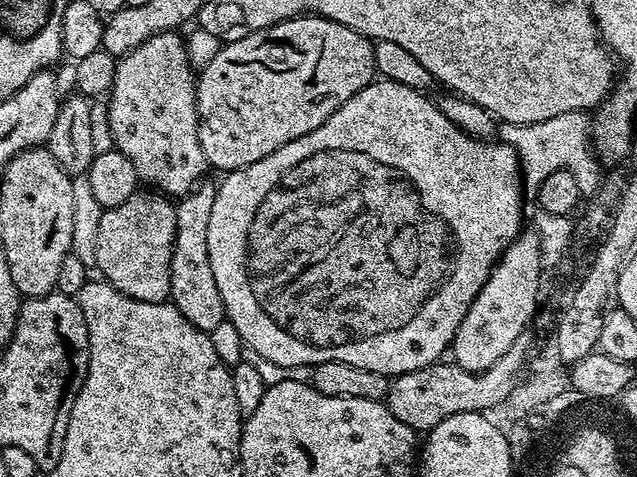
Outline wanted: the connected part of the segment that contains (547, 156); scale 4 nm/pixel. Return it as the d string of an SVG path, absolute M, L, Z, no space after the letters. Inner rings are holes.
M587 112L557 114L557 118L545 118L545 122L518 124L502 122L498 125L497 136L504 144L515 151L521 169L521 184L524 189L535 190L549 174L557 170L569 170L581 186L584 194L591 194L600 187L600 161L597 159L591 142L592 117Z

